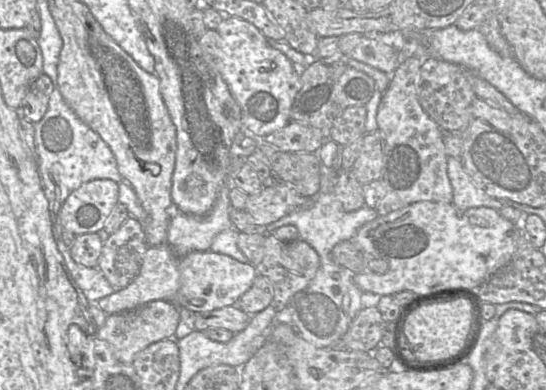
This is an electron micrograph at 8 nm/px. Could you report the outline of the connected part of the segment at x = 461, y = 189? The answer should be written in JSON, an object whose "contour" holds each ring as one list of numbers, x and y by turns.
{"contour":[[448,157,447,174,453,189,452,204,458,209,487,207,500,210,505,207,499,199,488,196,472,182,470,176,464,170,461,159]]}

